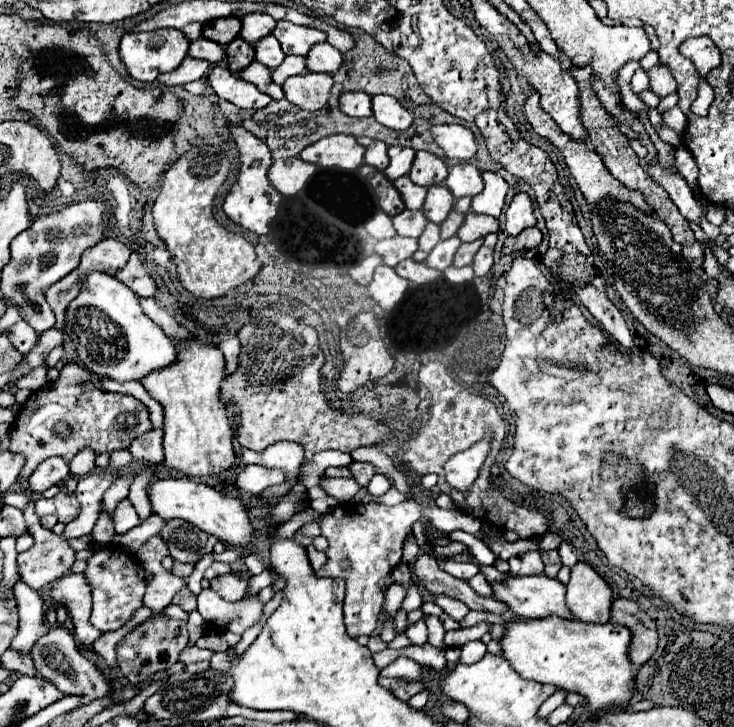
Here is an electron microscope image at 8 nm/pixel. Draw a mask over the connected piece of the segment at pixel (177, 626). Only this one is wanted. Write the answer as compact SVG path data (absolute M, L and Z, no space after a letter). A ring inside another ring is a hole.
M154 616L150 622L142 626L142 630L134 630L124 636L124 640L116 646L118 652L118 670L128 682L144 682L150 674L164 670L178 662L180 652L188 644L188 630L184 620L168 620L162 616Z

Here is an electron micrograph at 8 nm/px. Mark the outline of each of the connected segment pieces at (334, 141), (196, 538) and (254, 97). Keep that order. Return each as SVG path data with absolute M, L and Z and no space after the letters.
M350 134L326 136L300 152L300 158L324 168L356 170L364 162L364 146L356 142Z
M168 520L162 528L160 536L168 544L170 556L176 562L198 562L204 556L204 546L208 540L208 534L198 530L190 522L182 520Z
M216 64L212 68L212 72L208 74L208 84L222 100L228 100L238 108L264 108L272 100L222 64Z

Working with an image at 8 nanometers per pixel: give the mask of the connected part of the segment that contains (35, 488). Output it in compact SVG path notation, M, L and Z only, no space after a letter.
M52 456L46 458L28 478L28 488L32 492L44 492L46 488L54 486L54 484L64 484L70 478L70 470L64 458L60 456Z

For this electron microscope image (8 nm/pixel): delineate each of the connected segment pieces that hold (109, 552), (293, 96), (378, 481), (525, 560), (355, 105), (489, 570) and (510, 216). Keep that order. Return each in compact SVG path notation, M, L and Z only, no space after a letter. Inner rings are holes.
M108 544L104 548L94 550L94 554L86 560L84 576L92 588L92 616L90 622L100 632L112 632L122 628L132 614L142 606L144 596L144 568L138 562L136 554L126 552L122 546Z
M308 72L302 76L288 78L282 84L282 88L284 88L286 100L300 106L302 110L316 112L316 110L324 108L328 102L328 94L332 88L332 76Z
M374 474L374 478L368 482L368 486L366 486L366 490L372 494L372 496L380 496L380 494L384 494L388 488L390 488L392 484L390 484L390 480L384 476L384 474Z
M530 552L518 558L510 558L510 574L512 576L540 576L544 574L544 562L540 558L540 552Z
M346 92L340 96L340 110L348 116L372 116L372 98L366 92Z
M480 566L480 572L486 576L488 584L494 584L494 582L504 582L504 580L508 578L508 574L506 574L506 572L496 570L494 566Z
M520 192L512 198L512 202L506 210L504 230L510 236L516 236L518 232L522 232L524 228L530 228L530 226L536 226L536 218L534 218L534 212L532 212L532 202L530 202L528 194Z

